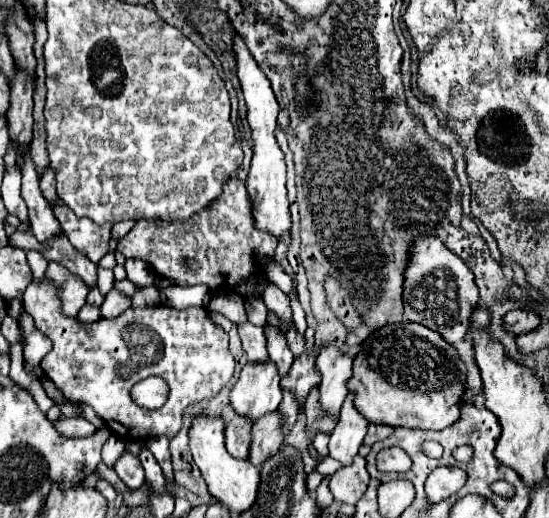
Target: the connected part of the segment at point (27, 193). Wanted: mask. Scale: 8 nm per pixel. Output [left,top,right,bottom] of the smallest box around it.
[21,146,59,242]

